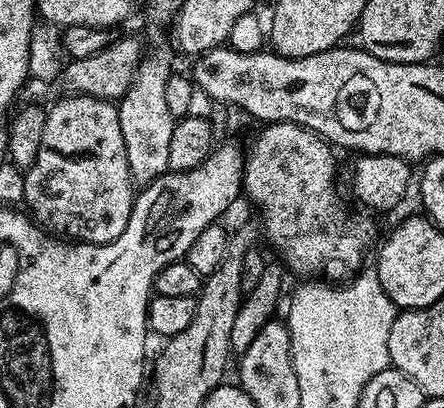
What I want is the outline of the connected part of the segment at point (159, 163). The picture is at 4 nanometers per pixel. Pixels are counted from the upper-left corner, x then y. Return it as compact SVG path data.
M157 47L154 51L146 50L133 74L133 81L127 93L116 104L119 129L123 129L123 145L127 145L127 165L131 165L131 177L137 185L155 181L170 170L168 158L175 124L175 118L167 109L166 102L167 81L175 72L174 52L170 51L165 47Z

